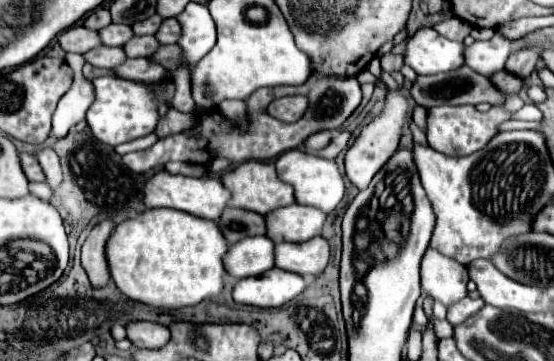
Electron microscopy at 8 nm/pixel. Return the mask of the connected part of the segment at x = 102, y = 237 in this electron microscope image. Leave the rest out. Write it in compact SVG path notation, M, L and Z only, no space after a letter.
M112 221L98 223L86 243L82 245L82 267L86 269L94 287L106 285L110 279L108 259L106 259L106 241L114 229Z

